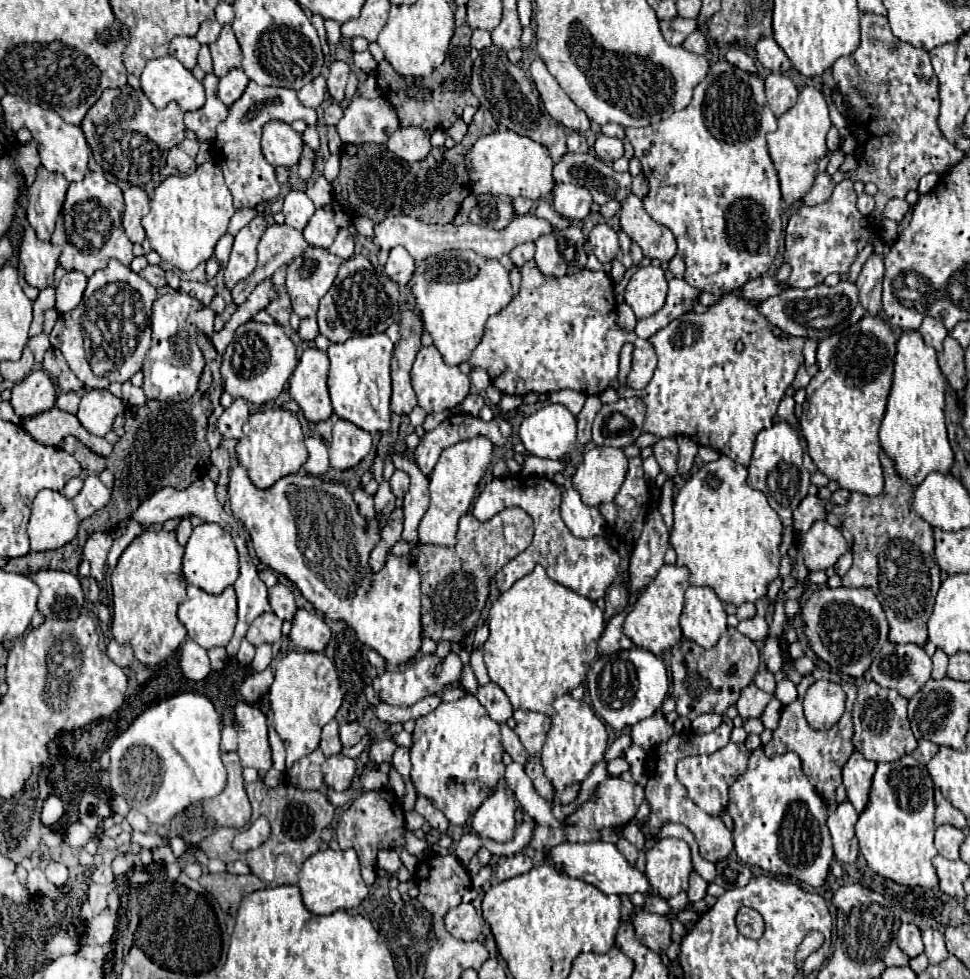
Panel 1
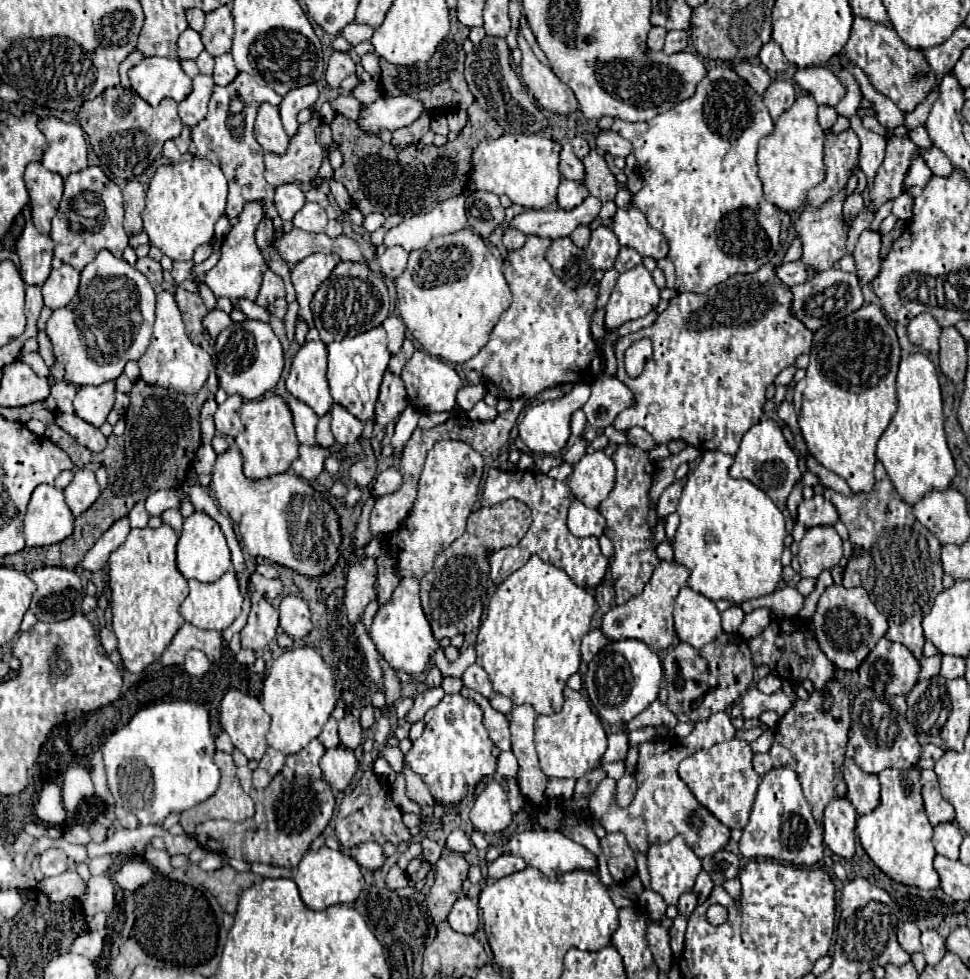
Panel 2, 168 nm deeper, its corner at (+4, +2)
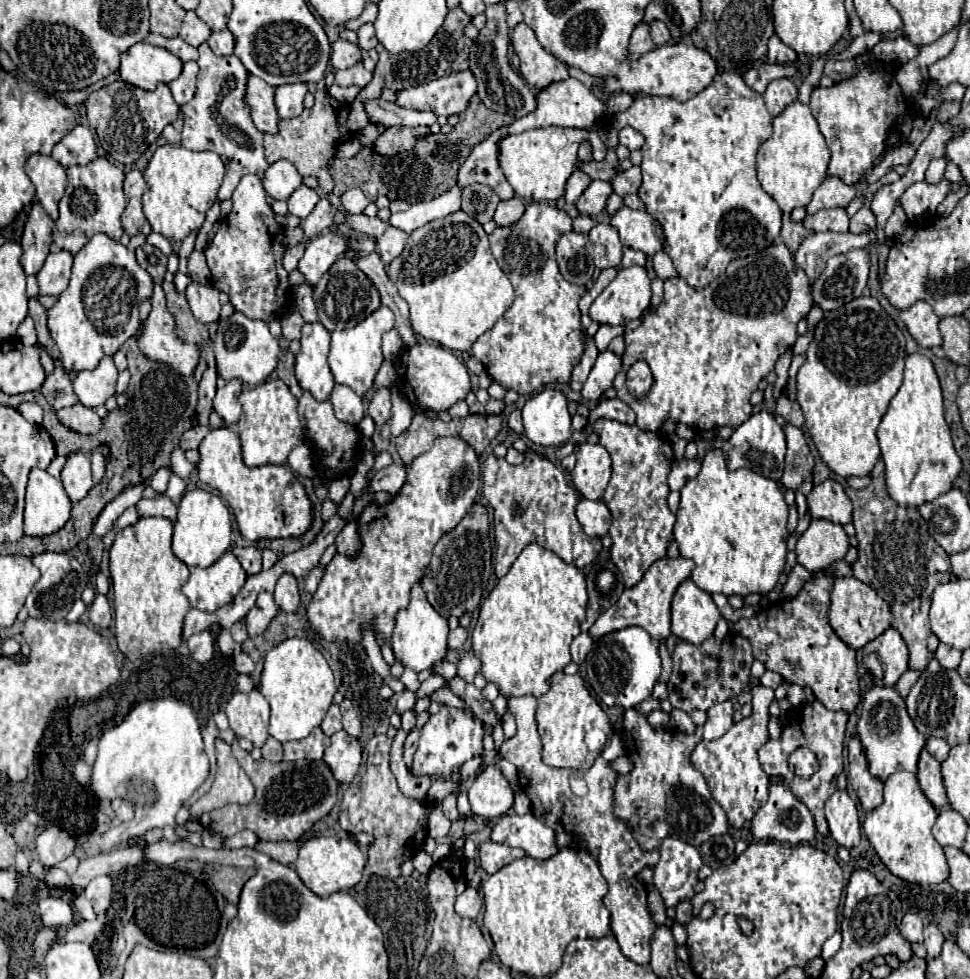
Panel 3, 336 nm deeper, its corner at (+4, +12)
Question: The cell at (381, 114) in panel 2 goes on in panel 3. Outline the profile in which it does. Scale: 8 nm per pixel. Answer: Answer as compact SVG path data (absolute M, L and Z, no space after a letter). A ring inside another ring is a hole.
M470 70L456 72L444 78L438 78L434 82L420 84L416 88L400 90L396 92L396 104L404 106L408 110L420 110L420 112L434 112L436 116L444 114L460 114L466 106L472 94L476 92L476 80Z

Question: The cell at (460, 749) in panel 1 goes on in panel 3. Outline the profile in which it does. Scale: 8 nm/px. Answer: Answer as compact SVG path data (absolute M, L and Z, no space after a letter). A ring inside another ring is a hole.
M442 706L438 714L428 718L428 722L424 724L420 732L418 750L412 762L412 774L414 776L436 776L436 778L446 778L448 774L450 776L456 774L464 762L476 756L484 756L482 736L484 736L484 726L472 714L472 710Z

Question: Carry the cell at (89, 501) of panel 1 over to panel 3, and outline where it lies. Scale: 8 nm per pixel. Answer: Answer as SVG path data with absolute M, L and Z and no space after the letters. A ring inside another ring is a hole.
M76 452L68 456L68 462L62 470L62 484L72 502L80 502L90 492L94 482L90 472L90 458L86 454Z

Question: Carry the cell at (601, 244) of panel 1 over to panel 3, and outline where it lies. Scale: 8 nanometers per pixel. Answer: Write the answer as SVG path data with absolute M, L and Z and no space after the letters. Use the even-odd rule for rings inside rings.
M596 224L588 236L590 236L588 250L590 256L594 258L596 268L604 270L610 266L620 266L622 244L616 234L616 228L612 228L610 224Z

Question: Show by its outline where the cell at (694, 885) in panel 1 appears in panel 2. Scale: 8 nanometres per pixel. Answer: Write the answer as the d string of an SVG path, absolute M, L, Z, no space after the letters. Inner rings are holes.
M694 892L684 894L684 896L680 898L680 902L678 902L678 912L680 912L680 916L686 916L686 918L688 918L688 916L694 912L696 904L698 904L698 900L696 900L696 894L694 894Z

